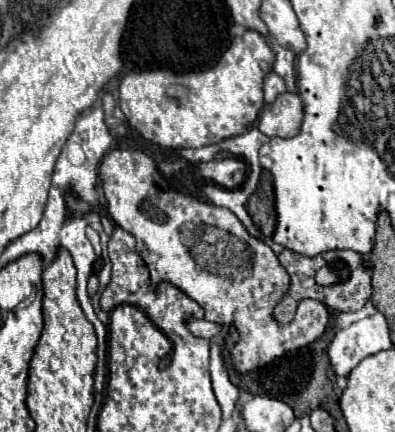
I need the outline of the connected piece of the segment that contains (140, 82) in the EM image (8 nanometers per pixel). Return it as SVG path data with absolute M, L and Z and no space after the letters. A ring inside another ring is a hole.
M249 29L243 37L233 37L219 61L203 73L175 73L167 67L127 73L119 85L119 107L129 125L155 145L169 149L213 145L227 137L247 133L247 129L253 127L265 105L263 79L271 73L273 63L275 51L269 39ZM177 85L179 89L169 93L169 89Z

